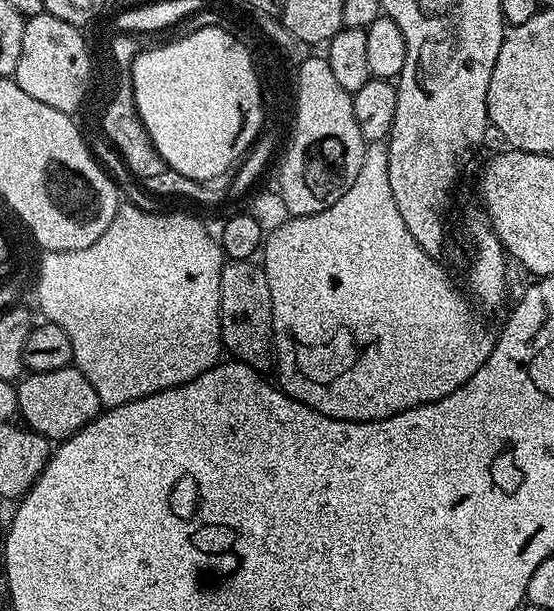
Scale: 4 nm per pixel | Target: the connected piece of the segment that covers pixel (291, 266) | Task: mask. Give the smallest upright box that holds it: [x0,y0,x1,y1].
[264,142,495,422]

